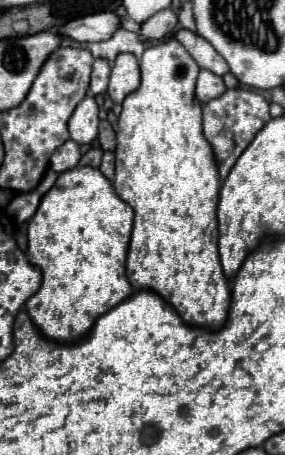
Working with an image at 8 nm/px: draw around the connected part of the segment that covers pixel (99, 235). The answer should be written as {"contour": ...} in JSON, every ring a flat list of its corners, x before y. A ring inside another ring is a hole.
{"contour":[[95,167,63,171,57,183,41,197,29,221,27,257,41,267,43,281,25,305,47,339,63,343,81,339,101,313,111,311,133,293,125,273,131,229,133,209]]}

